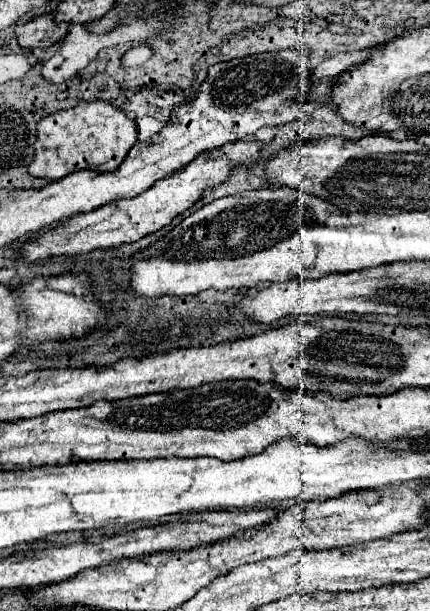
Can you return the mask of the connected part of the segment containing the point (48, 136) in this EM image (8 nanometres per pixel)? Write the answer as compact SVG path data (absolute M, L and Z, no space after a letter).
M106 100L80 102L76 108L50 114L38 122L38 134L34 142L36 156L28 166L28 172L48 180L60 180L76 170L110 172L122 164L136 140L136 122L130 120L122 110L114 108Z

